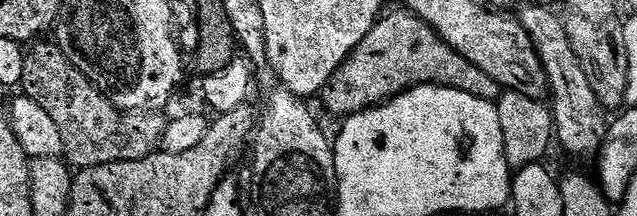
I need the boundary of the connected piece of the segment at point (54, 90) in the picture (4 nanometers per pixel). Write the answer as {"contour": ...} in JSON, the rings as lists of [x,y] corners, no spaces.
{"contour":[[[36,42],[24,53],[22,78],[19,87],[23,95],[30,97],[58,126],[62,133],[63,159],[73,169],[93,168],[110,162],[146,158],[161,147],[164,138],[165,117],[156,110],[123,112],[115,108],[102,93],[75,68],[62,54],[55,42]]]}

